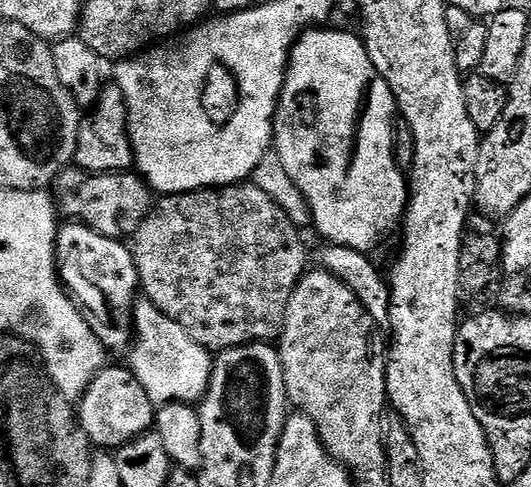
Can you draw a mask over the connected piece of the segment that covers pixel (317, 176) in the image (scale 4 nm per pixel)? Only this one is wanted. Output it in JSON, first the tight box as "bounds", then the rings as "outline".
{"bounds":[273,26,408,253],"outline":[[[314,26],[296,37],[289,53],[289,63],[285,69],[285,83],[281,86],[281,94],[277,97],[277,112],[273,116],[273,143],[275,154],[283,162],[287,174],[291,174],[291,180],[299,186],[303,198],[309,207],[312,227],[318,228],[326,236],[330,245],[349,247],[351,250],[362,253],[372,253],[372,248],[392,230],[398,227],[399,221],[404,215],[404,206],[408,203],[408,185],[406,173],[397,169],[397,160],[389,153],[389,124],[381,120],[378,124],[372,124],[369,120],[361,120],[361,111],[365,108],[365,91],[369,83],[375,80],[373,63],[367,54],[364,43],[356,35],[349,32],[332,32],[329,26]]]}

